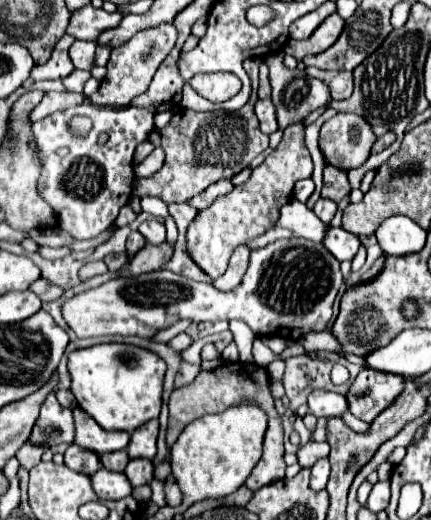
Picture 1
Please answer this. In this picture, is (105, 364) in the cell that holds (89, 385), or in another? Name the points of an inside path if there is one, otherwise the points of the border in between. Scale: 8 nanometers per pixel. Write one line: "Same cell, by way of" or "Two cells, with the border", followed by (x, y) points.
Same cell, by way of (97, 376)

